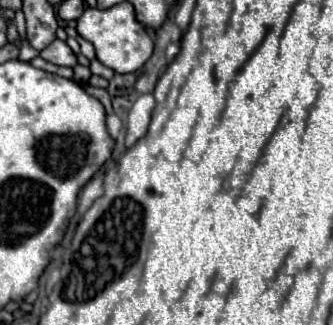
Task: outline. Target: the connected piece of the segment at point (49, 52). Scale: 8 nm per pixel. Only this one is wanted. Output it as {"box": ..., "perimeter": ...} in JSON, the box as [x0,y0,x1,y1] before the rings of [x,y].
{"box":[40,40,78,68],"perimeter":[[[54,40],[48,48],[44,48],[40,52],[40,56],[52,64],[58,64],[58,66],[70,66],[74,68],[78,64],[74,52],[70,50],[70,46],[64,42],[64,40]]]}

